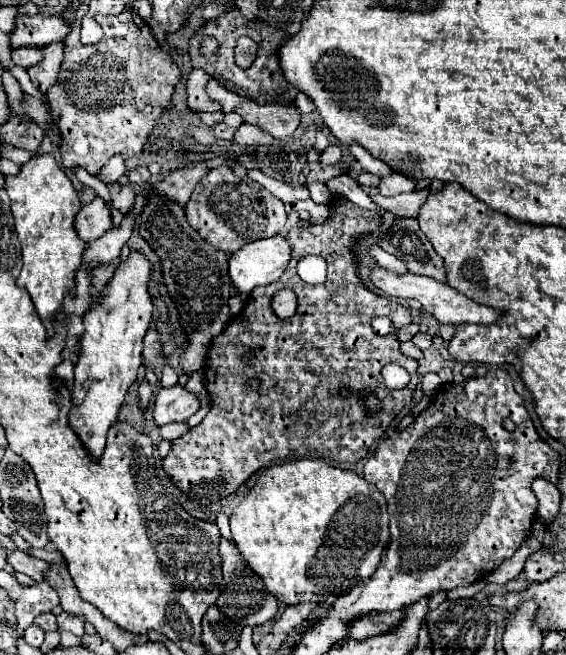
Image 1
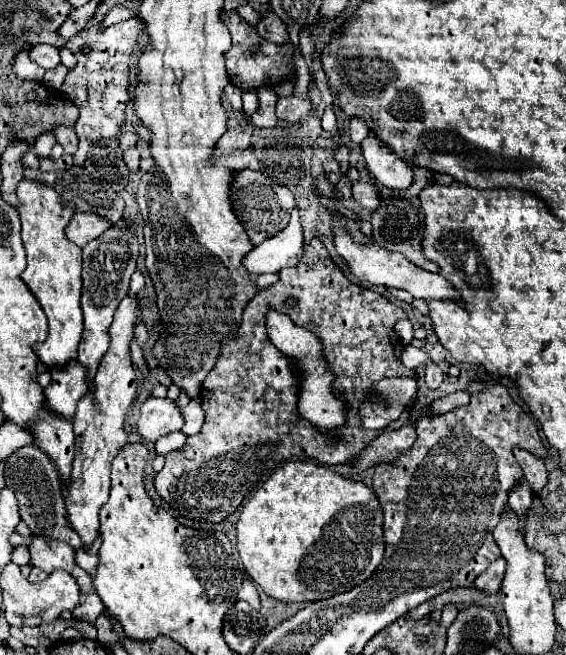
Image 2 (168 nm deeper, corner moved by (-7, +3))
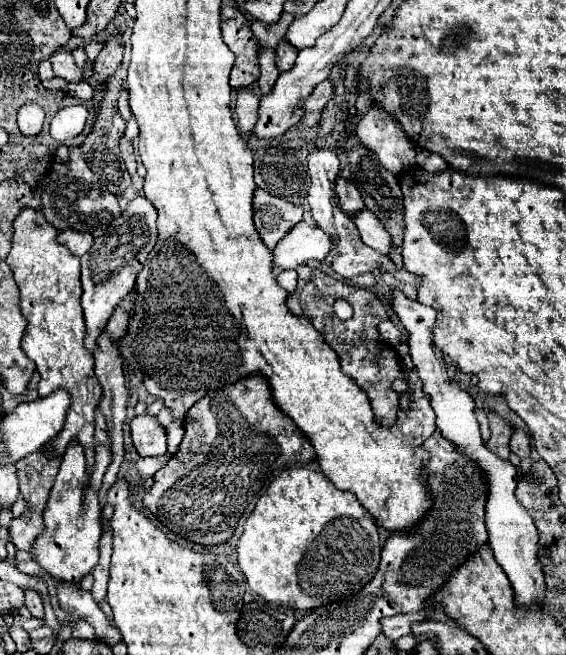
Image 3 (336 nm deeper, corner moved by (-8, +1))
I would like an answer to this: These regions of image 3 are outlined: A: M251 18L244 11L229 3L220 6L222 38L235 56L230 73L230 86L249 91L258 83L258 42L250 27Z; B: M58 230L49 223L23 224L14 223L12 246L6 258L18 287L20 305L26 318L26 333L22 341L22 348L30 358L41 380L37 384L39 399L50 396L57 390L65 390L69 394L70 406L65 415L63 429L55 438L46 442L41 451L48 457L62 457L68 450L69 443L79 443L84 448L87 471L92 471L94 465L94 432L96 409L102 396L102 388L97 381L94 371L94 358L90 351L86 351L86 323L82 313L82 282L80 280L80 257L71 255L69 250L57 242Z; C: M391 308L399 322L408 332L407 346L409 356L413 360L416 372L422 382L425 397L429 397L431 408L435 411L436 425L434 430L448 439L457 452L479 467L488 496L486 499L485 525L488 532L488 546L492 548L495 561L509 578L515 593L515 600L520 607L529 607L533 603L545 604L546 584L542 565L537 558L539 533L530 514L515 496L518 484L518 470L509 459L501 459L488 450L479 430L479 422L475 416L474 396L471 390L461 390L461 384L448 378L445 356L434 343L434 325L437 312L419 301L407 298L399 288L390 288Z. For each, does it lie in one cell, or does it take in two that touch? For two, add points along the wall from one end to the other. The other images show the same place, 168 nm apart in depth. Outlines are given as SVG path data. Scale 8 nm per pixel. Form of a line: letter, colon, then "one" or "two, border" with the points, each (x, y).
A: one
B: one
C: one

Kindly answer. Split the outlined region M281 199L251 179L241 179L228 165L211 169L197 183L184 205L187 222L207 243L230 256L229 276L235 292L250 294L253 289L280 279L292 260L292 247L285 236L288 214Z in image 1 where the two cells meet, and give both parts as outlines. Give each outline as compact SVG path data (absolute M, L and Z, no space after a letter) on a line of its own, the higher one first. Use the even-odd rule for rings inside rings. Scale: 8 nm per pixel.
M228 165L211 169L197 183L189 201L184 205L187 222L207 243L228 256L247 243L285 234L288 214L281 199L251 179L241 179Z
M285 234L247 243L228 261L235 292L250 294L256 287L278 281L291 260L292 247Z

